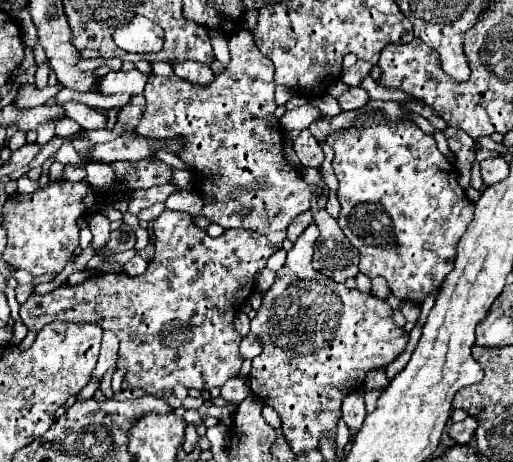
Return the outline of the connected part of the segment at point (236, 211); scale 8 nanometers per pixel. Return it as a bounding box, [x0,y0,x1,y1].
[137,28,321,248]

